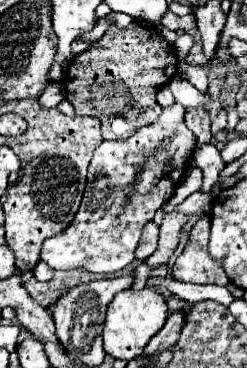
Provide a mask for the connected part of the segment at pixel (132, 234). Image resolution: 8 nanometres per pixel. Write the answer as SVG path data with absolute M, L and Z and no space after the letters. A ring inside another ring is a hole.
M172 104L164 108L162 116L154 124L142 126L122 142L104 140L94 150L80 210L64 232L46 238L42 244L42 260L50 268L84 268L91 273L108 274L126 268L134 260L134 250L144 224L152 220L162 202L174 194L174 188L186 172L186 160L192 154L196 140L184 124L184 112L184 106ZM166 138L170 138L168 144L164 144ZM154 150L158 152L154 158L150 158ZM140 166L144 166L144 174L136 182L138 196L132 196L130 204L124 204L128 186L132 184Z

